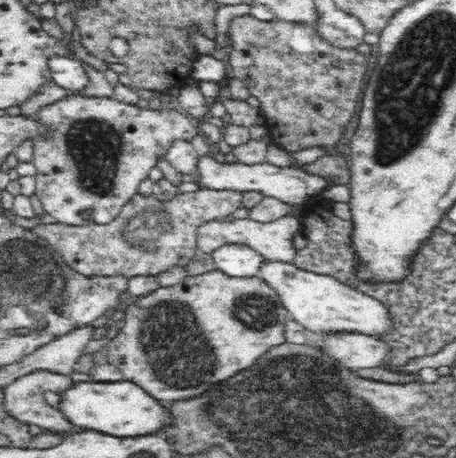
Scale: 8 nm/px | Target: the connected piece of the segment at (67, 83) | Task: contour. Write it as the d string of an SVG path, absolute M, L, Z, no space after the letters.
M52 56L47 67L52 81L70 92L77 93L82 92L89 82L86 70L81 64L67 56Z

